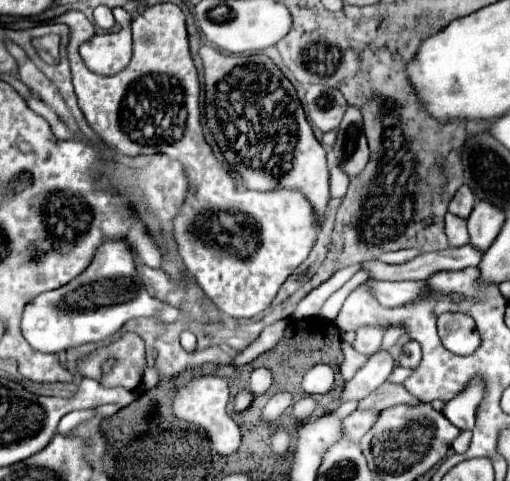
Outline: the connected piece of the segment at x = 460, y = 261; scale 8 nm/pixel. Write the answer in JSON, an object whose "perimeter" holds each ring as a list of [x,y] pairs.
{"perimeter":[[[467,244],[461,248],[419,254],[413,262],[405,262],[397,266],[373,260],[373,262],[367,262],[363,268],[369,270],[371,278],[377,278],[377,280],[427,280],[437,272],[479,266],[481,258],[483,258],[483,252]]]}

